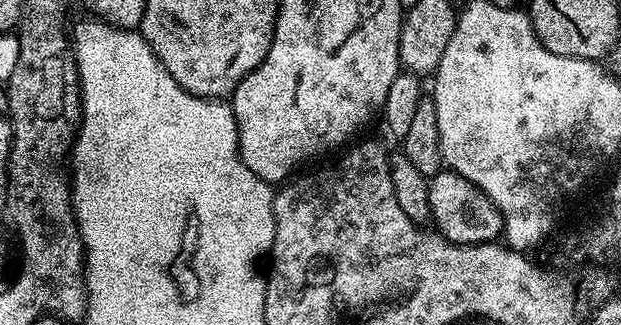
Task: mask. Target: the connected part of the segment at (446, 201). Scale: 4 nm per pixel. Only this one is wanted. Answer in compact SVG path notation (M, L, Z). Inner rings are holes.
M451 169L439 170L429 180L431 220L437 232L450 244L479 245L495 242L505 228L501 210L470 181Z

